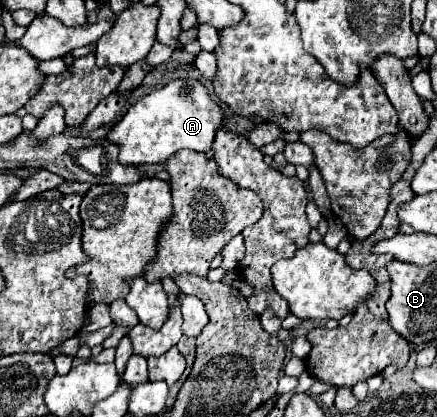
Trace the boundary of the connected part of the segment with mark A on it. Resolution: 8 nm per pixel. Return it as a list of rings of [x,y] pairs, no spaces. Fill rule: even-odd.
[[[176,79],[134,103],[116,123],[116,127],[106,135],[106,139],[120,145],[120,163],[164,163],[180,149],[206,153],[216,137],[216,129],[220,129],[224,123],[224,111],[198,79]]]

